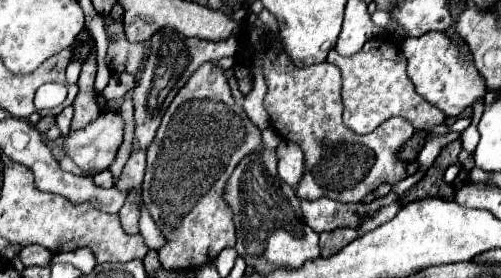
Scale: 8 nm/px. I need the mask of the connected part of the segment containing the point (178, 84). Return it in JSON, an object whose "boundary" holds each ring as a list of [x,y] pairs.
{"boundary":[[[170,28],[158,30],[150,38],[150,56],[148,56],[148,62],[146,62],[144,72],[140,76],[140,82],[132,92],[134,122],[136,122],[136,130],[134,130],[136,150],[146,150],[150,146],[150,142],[154,140],[156,130],[160,126],[160,120],[162,120],[166,108],[170,106],[172,98],[186,84],[190,74],[200,64],[204,64],[208,60],[220,60],[224,56],[236,56],[236,52],[240,50],[241,46],[242,44],[238,42],[236,36],[232,36],[228,40],[220,40],[220,42],[208,42],[208,40],[200,40],[200,38],[186,38],[186,36],[182,38],[182,34],[178,34]]]}

